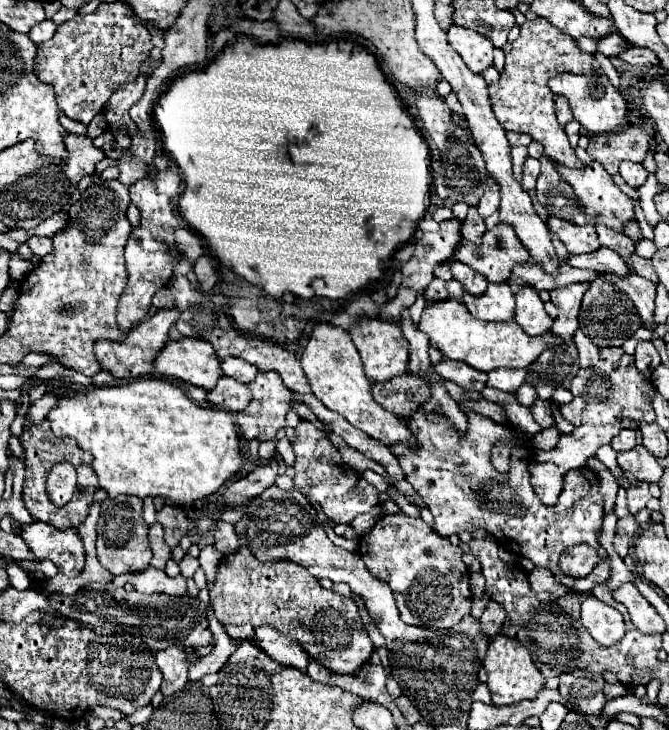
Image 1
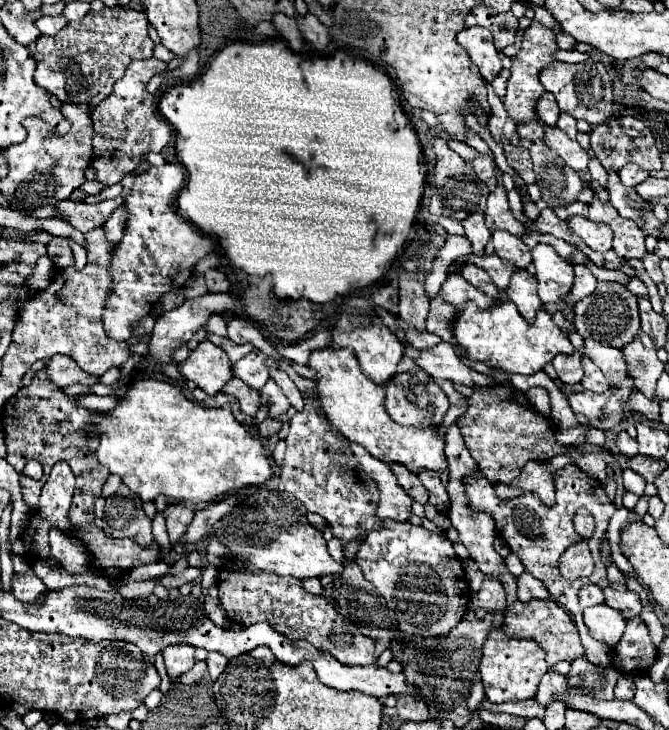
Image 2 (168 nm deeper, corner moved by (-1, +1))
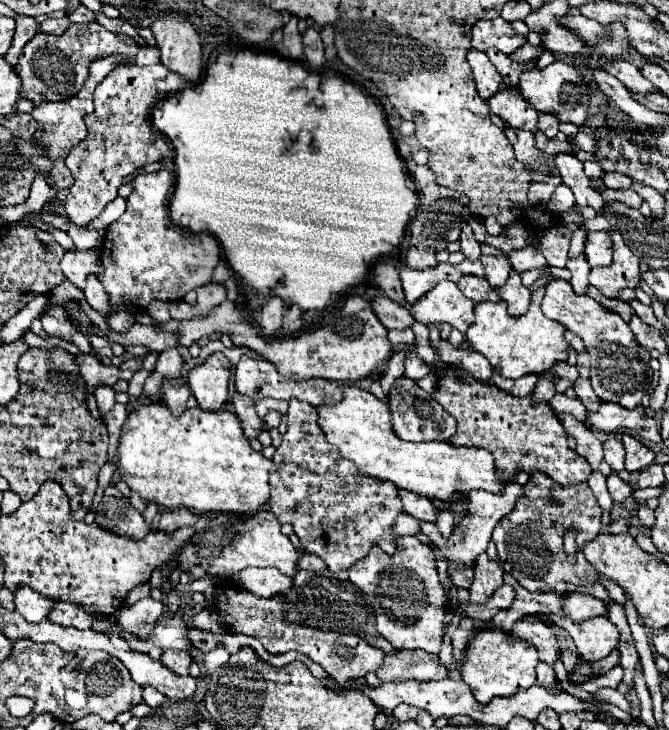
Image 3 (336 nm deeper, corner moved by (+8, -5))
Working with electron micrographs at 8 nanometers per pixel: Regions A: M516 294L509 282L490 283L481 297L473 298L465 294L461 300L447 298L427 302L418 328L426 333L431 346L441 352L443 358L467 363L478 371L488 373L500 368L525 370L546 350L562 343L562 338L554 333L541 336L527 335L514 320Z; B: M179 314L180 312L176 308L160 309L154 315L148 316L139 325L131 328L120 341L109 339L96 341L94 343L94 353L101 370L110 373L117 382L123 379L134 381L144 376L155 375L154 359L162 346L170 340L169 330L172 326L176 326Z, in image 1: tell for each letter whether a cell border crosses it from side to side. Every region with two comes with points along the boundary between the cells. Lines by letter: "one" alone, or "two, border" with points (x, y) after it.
A: two, border (463, 301), (466, 308), (481, 320), (513, 320)
B: one

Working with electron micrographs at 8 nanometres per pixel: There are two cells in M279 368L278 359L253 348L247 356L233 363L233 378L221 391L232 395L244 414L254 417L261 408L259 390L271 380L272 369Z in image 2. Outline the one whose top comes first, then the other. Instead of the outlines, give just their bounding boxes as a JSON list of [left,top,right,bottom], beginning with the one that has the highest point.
[[233,348,279,391],[221,378,261,416]]

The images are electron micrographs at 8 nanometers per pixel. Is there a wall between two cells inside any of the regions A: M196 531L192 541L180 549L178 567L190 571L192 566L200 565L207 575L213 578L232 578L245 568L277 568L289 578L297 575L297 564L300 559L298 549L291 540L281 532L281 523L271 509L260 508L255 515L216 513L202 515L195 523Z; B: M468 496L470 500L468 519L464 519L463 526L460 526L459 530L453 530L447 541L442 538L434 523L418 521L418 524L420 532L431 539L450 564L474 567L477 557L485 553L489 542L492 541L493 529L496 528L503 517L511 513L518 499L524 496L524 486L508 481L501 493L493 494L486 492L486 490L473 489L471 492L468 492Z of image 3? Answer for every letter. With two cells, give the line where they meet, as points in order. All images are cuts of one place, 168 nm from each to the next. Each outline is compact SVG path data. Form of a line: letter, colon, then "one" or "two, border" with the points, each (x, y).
A: one
B: one

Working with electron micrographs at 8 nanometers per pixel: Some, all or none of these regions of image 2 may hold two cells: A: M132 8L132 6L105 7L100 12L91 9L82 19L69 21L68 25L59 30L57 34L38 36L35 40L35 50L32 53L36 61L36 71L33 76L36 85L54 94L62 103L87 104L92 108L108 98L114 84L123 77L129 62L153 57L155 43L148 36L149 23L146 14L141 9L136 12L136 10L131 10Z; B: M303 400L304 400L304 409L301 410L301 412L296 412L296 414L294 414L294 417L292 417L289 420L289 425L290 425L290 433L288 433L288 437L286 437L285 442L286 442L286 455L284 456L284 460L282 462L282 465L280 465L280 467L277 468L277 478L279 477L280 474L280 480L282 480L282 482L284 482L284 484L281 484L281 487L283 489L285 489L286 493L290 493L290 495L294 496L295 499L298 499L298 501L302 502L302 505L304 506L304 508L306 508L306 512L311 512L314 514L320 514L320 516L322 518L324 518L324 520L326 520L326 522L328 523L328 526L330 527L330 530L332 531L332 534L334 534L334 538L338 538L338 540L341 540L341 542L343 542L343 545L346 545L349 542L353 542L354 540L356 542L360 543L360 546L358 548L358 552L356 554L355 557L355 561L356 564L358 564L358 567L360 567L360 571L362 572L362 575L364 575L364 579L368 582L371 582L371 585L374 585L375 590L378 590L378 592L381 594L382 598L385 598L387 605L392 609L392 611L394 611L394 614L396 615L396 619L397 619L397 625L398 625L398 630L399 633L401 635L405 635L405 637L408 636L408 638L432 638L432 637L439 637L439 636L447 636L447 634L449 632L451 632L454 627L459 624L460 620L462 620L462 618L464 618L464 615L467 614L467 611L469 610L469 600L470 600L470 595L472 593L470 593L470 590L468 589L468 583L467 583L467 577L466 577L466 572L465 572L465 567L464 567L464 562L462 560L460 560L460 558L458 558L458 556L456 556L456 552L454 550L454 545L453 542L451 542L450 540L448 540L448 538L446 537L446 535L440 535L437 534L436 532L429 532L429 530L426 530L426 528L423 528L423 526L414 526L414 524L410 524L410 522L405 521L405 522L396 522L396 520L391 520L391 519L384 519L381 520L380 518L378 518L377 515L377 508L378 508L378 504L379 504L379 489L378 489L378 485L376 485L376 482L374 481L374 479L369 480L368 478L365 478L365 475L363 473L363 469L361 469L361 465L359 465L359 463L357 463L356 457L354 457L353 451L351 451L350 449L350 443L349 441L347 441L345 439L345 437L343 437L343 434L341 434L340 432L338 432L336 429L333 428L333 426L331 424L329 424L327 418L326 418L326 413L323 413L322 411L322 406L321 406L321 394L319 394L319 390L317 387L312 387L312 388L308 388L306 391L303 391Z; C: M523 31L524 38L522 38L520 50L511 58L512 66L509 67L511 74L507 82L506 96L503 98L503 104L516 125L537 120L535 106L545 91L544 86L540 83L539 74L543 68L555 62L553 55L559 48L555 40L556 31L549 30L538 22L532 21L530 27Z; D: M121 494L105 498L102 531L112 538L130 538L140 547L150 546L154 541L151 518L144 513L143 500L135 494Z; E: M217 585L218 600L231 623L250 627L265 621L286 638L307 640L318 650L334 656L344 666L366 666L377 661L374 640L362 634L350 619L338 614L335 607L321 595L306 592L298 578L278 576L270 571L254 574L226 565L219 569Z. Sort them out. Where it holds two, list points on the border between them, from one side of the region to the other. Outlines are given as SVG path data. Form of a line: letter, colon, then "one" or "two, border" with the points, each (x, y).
A: one
B: two, border (383, 521), (377, 529), (374, 529), (360, 543)
C: one
D: one
E: one

